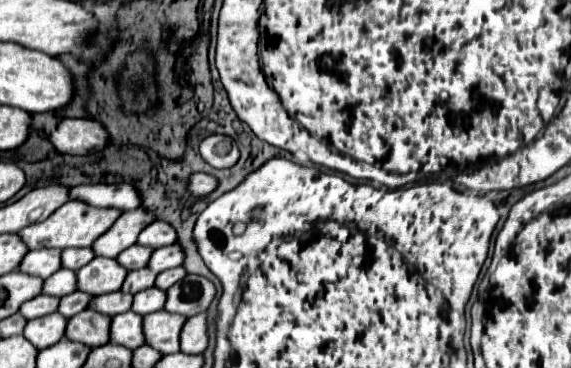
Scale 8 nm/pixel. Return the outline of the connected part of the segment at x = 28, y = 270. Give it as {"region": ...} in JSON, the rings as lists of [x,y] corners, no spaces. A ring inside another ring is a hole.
{"region":[[[35,250],[35,252],[29,252],[19,270],[25,272],[25,274],[31,274],[31,276],[39,276],[39,278],[47,278],[51,276],[53,272],[57,272],[61,268],[61,250]]]}

